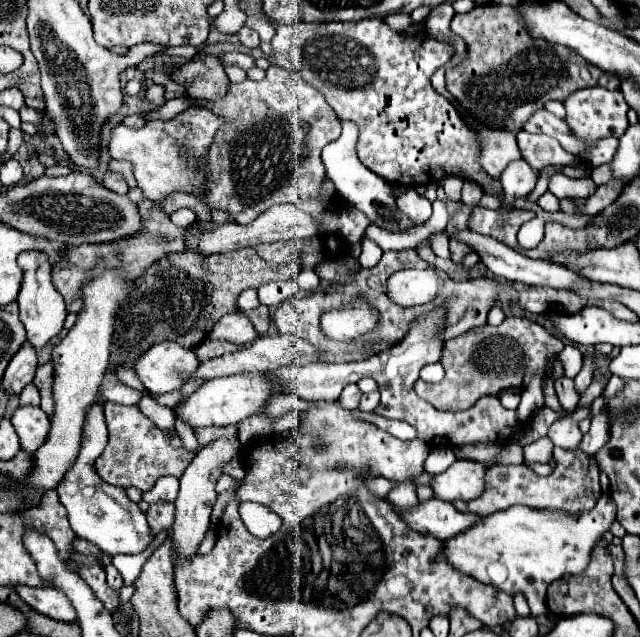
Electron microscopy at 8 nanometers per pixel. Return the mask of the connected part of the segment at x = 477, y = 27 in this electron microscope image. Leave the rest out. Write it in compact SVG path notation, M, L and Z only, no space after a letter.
M493 3L477 5L469 13L455 15L451 29L467 41L469 61L461 67L447 69L447 89L461 107L491 127L517 133L521 125L553 97L563 101L577 89L597 85L605 89L619 89L617 77L601 73L595 65L577 57L573 49L529 37L529 33L525 33L525 21L517 17L517 9Z

